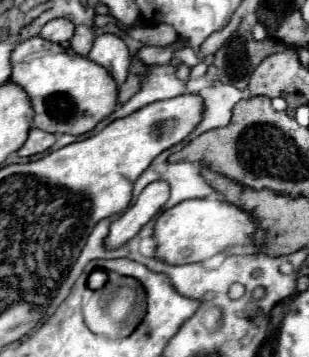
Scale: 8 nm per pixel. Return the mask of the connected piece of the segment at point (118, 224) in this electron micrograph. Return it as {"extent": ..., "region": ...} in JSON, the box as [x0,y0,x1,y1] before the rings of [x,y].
{"extent":[105,182,169,248],"region":[[[151,182],[129,206],[129,210],[111,224],[109,236],[105,238],[105,246],[119,248],[125,242],[129,242],[141,230],[141,226],[145,226],[163,208],[167,198],[169,198],[169,184]]]}

